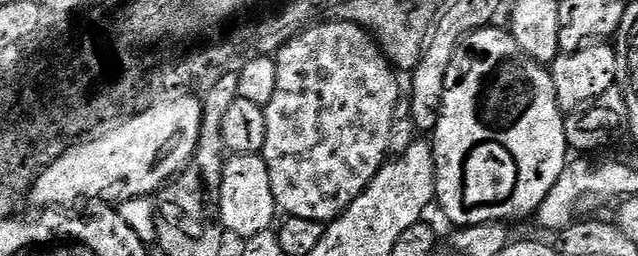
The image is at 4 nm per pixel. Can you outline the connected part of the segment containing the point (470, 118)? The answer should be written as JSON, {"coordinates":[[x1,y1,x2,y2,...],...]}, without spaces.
{"coordinates":[[491,26,488,28,478,28,474,32,469,32,467,36,458,44,456,54,452,54,452,62,448,66,448,74,444,78,444,102,440,106,440,118,436,122,432,133,432,147,434,149,434,198,437,207,442,207,442,212,448,219,458,228,471,228,472,226,480,226,484,222,511,222,510,220,522,220,525,216,533,217,537,213,538,207,544,202,544,198,548,197,548,192,552,190,560,178,561,172,565,169,568,161,568,145,566,143,566,135,564,134,564,122,566,121,562,107,556,102,556,86,552,86,552,78,550,77,549,67,545,64,538,64,532,58,528,58,524,54,524,50,520,50,520,46,516,46,516,38,512,38,512,34,505,27]]}

